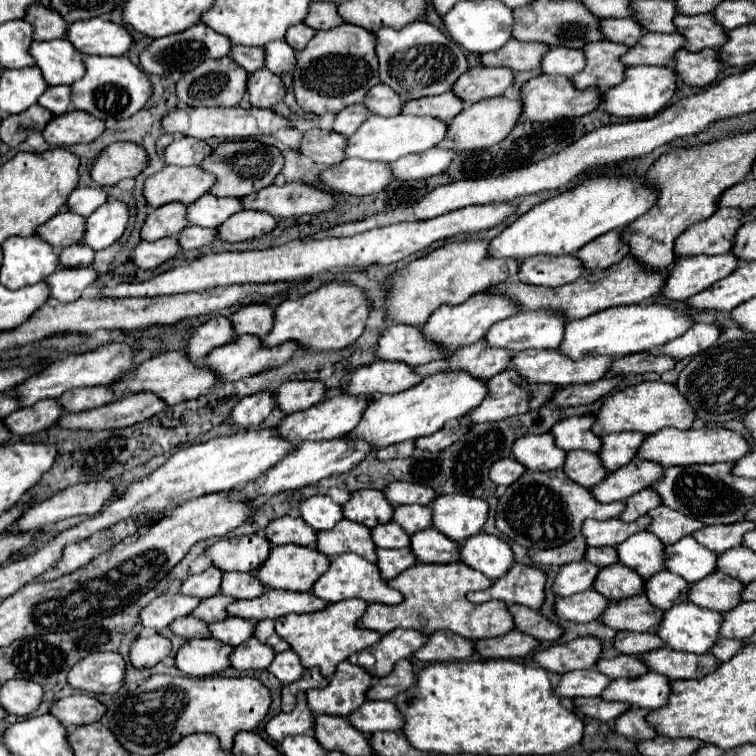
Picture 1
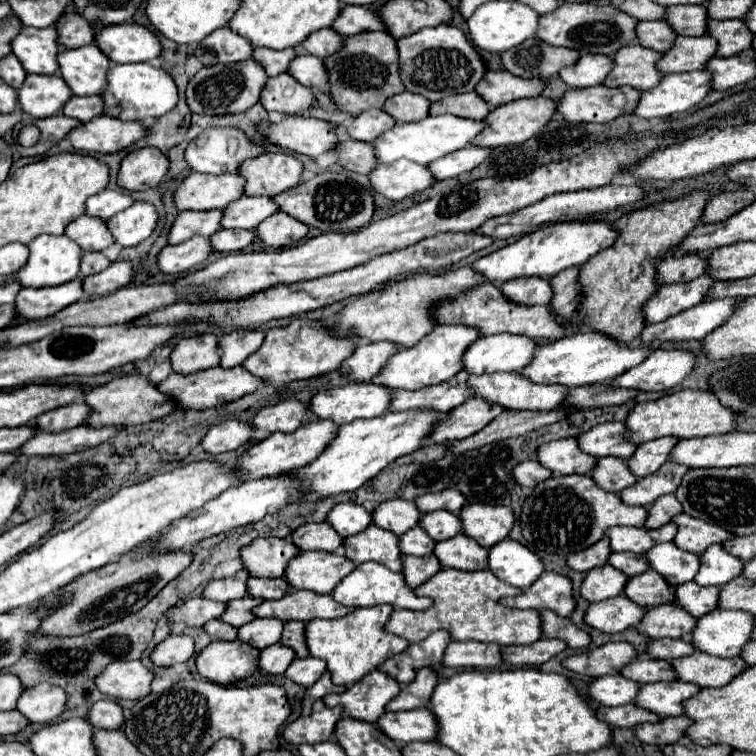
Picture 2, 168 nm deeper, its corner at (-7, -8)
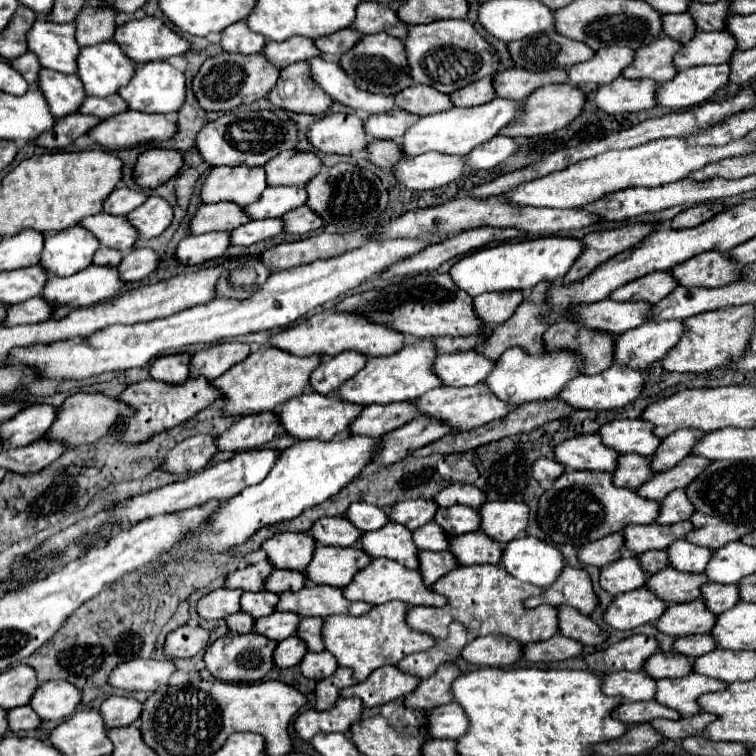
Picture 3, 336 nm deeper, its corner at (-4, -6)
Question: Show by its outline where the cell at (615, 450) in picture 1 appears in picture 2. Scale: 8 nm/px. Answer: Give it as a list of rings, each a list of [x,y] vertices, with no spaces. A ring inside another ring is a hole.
[[[655,438],[655,440],[639,444],[635,454],[631,458],[627,458],[629,470],[637,478],[653,474],[661,464],[665,464],[669,460],[669,452],[675,444],[677,444],[675,438]]]

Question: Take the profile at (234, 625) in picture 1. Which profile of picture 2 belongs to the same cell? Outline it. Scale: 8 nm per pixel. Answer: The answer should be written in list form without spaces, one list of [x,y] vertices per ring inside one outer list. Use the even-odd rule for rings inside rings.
[[[255,618],[247,624],[243,624],[237,630],[237,640],[253,646],[253,648],[267,648],[271,644],[279,642],[279,636],[283,632],[283,622],[275,618]]]

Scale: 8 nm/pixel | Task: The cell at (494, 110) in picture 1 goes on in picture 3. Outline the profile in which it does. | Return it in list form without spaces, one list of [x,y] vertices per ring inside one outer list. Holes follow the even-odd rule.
[[[548,84],[542,86],[540,90],[536,90],[534,94],[530,94],[524,100],[524,118],[518,118],[516,122],[512,122],[512,126],[506,126],[500,134],[510,136],[510,138],[518,138],[518,136],[540,136],[540,134],[550,134],[554,130],[560,130],[564,126],[568,126],[572,120],[576,120],[586,104],[586,92],[582,92],[578,86],[574,84]]]

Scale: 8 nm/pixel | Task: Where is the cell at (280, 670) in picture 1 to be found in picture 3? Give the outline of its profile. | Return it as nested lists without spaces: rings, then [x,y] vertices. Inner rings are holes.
[[[308,652],[304,656],[304,660],[300,662],[300,670],[306,678],[314,678],[314,680],[322,680],[328,678],[336,672],[338,662],[330,652]]]

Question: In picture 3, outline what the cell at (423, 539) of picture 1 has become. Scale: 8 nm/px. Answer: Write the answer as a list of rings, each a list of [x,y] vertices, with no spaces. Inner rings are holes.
[[[470,532],[450,538],[450,550],[462,566],[470,564],[498,564],[504,546],[484,532]]]

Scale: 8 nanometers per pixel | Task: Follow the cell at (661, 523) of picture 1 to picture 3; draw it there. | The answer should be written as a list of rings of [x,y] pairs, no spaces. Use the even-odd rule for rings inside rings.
[[[696,512],[692,516],[692,524],[696,526],[696,530],[692,530],[692,534],[686,534],[686,540],[696,542],[698,546],[708,546],[712,550],[722,548],[732,540],[740,540],[744,534],[748,534],[752,530],[752,528],[744,528],[744,526],[734,526],[716,516],[708,516],[708,514],[700,514],[700,512]]]

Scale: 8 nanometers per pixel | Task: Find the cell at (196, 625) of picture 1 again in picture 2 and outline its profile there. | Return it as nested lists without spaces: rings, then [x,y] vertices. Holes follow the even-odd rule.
[[[209,620],[207,624],[203,624],[203,630],[215,638],[215,640],[223,640],[223,642],[229,642],[229,640],[235,640],[237,636],[237,630],[229,624],[223,624],[219,620]]]

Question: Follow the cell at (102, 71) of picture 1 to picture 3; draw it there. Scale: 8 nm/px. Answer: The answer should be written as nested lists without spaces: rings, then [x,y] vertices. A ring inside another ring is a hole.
[[[166,62],[138,64],[132,82],[128,86],[124,86],[124,90],[120,90],[118,94],[128,102],[130,110],[172,114],[172,112],[178,112],[180,106],[186,102],[186,76],[182,70],[178,70]]]

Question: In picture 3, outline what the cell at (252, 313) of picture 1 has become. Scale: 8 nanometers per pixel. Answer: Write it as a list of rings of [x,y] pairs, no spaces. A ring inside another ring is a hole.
[[[224,342],[212,348],[200,350],[190,358],[188,378],[204,376],[206,380],[214,380],[222,376],[226,370],[230,370],[232,366],[236,366],[238,362],[242,362],[248,354],[250,354],[250,346],[238,344],[238,342]]]

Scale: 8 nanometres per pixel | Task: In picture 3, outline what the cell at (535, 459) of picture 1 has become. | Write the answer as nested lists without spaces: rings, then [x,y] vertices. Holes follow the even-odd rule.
[[[598,434],[576,436],[564,440],[554,450],[556,460],[572,470],[600,470],[600,472],[614,472],[618,466],[618,452],[602,444]]]

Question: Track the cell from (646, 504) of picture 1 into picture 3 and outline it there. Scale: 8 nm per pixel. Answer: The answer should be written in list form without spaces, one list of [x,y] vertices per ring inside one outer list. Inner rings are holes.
[[[674,490],[672,494],[668,494],[662,504],[660,504],[662,512],[658,518],[688,518],[694,514],[694,504],[688,500],[684,490]]]

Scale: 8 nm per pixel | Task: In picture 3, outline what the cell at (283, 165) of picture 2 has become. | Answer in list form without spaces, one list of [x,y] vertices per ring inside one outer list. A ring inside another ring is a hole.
[[[298,150],[278,154],[264,166],[270,186],[304,186],[320,172],[320,168],[322,162],[314,152]]]

